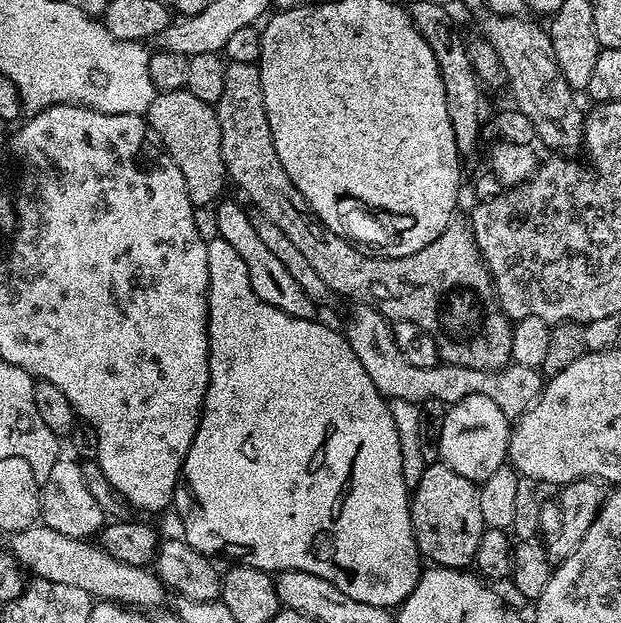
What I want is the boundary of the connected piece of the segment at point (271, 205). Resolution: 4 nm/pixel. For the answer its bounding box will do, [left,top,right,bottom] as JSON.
[214,62,513,370]

